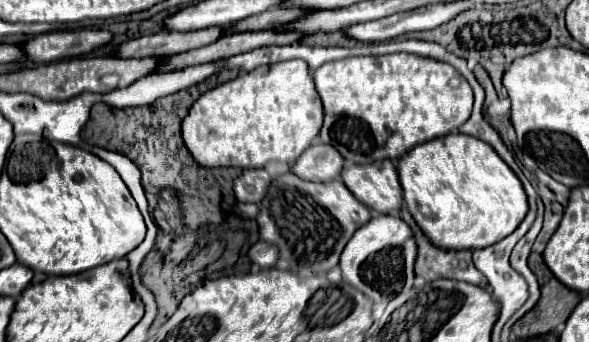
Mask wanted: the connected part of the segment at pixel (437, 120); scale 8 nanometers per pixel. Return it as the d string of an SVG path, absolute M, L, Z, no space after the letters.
M414 54L326 62L314 70L314 84L324 106L320 140L340 150L348 164L382 158L396 162L416 144L456 132L472 114L472 90L460 72L450 64Z

